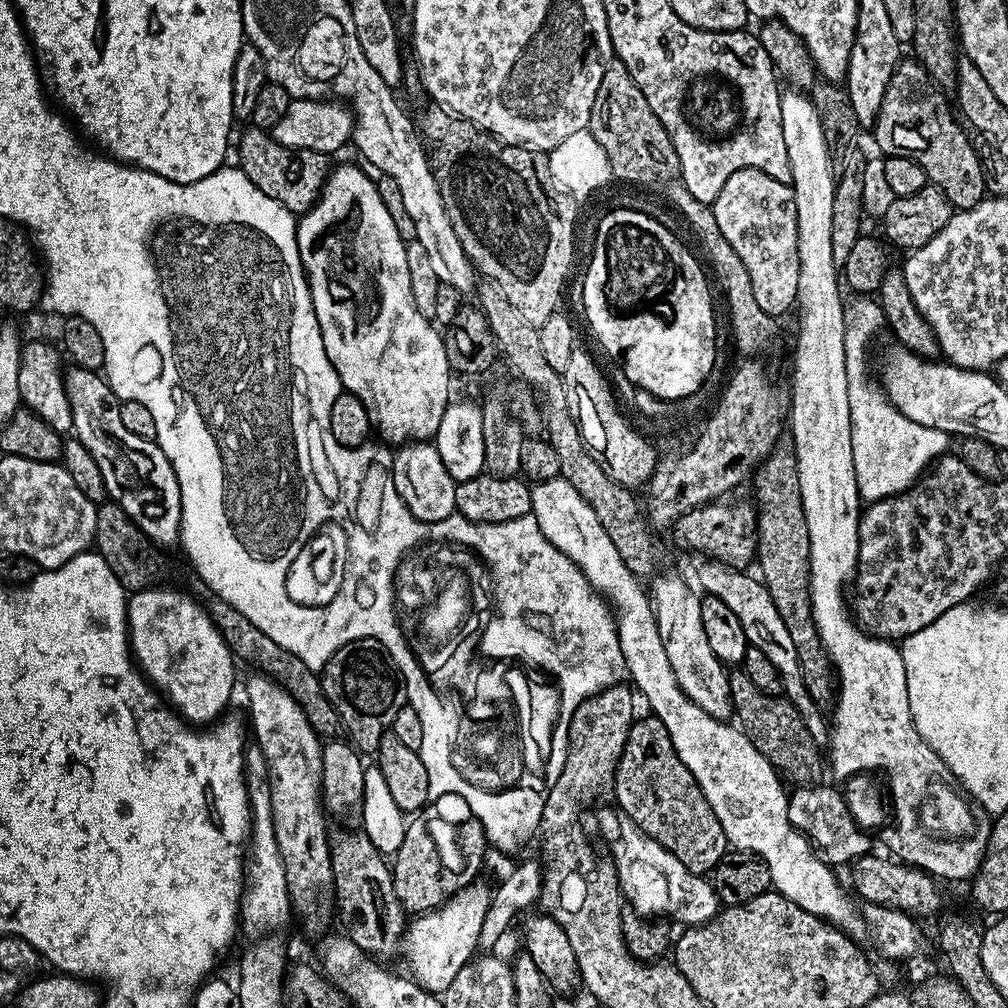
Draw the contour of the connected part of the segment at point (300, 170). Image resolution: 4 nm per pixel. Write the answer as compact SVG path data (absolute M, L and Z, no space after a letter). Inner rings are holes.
M249 127L248 132L240 136L240 160L238 167L244 171L246 178L266 194L274 198L286 210L294 214L303 214L320 198L324 184L330 175L329 153L318 150L302 150L282 146L272 139L265 129Z

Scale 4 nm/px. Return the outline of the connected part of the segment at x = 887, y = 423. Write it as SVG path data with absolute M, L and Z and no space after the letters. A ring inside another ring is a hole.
M860 294L849 299L844 310L844 345L846 346L846 378L850 394L850 430L852 431L852 453L854 474L858 482L860 499L864 502L884 500L905 492L920 477L927 473L930 465L949 451L950 437L942 430L922 426L906 414L902 414L888 400L883 387L868 377L868 328L884 324L884 315L879 303L867 295Z

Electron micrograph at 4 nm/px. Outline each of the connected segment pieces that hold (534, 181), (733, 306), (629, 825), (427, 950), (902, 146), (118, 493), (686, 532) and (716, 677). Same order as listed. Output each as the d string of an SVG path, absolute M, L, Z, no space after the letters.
M431 106L418 120L418 131L430 157L432 173L438 182L450 226L462 242L472 267L481 277L487 278L499 288L510 306L526 318L526 322L537 326L558 311L560 295L572 268L572 243L576 240L576 204L563 188L554 182L550 174L548 157L534 148L519 148L506 144L495 136L479 129L469 120L449 114L443 107Z
M676 182L667 189L672 204L696 227L700 240L706 251L712 255L712 264L724 283L724 292L728 295L728 312L732 315L732 336L740 348L764 348L776 336L777 321L754 299L754 286L750 286L750 274L746 274L746 266L742 266L742 258L734 254L730 242L722 238L722 230L718 230L718 222L714 222L714 214L709 205L698 202L690 190L686 190L683 183Z
M612 808L602 809L596 816L596 824L600 827L601 838L608 843L608 852L612 855L610 863L617 870L620 894L627 907L645 918L677 920L680 926L706 924L717 916L722 903L713 887L713 881L703 875L688 872L670 850L654 842L654 838L645 834L629 816Z
M480 883L466 885L445 904L417 915L413 919L416 921L407 925L402 941L403 955L408 955L415 983L433 994L443 994L450 982L454 982L454 974L458 974L458 970L462 970L462 966L466 966L480 948L483 919L486 918L490 899L490 888Z
M912 58L901 59L896 69L892 71L892 77L882 98L882 106L876 115L874 125L876 144L881 148L884 156L905 156L918 162L918 166L922 166L922 170L926 170L929 185L942 190L942 194L946 194L953 209L973 208L978 206L986 196L982 166L978 162L978 154L974 150L965 125L958 119L949 97L947 100L944 96L947 96L945 89L932 81L928 71L919 62Z
M75 366L69 367L64 374L64 385L66 396L70 398L72 432L75 439L80 440L82 446L86 446L86 450L90 450L90 454L98 462L102 470L102 478L106 482L108 500L122 509L153 544L163 546L163 544L177 543L180 540L180 487L172 463L168 461L160 445L155 440L130 434L130 430L122 426L121 401L117 400L107 379L100 372L91 372Z
M713 502L702 508L690 510L682 518L678 518L670 535L676 539L680 548L689 548L693 554L703 554L713 560L720 560L725 566L737 570L748 570L757 559L756 543L756 513L755 503L724 504L728 502Z
M659 576L651 581L650 603L656 613L662 646L666 646L666 658L670 658L670 670L674 670L674 678L678 678L678 686L682 686L682 690L695 704L727 705L731 694L728 673L714 650L710 650L710 642L706 642L706 630L702 630L701 597L692 593L691 586L682 577Z

